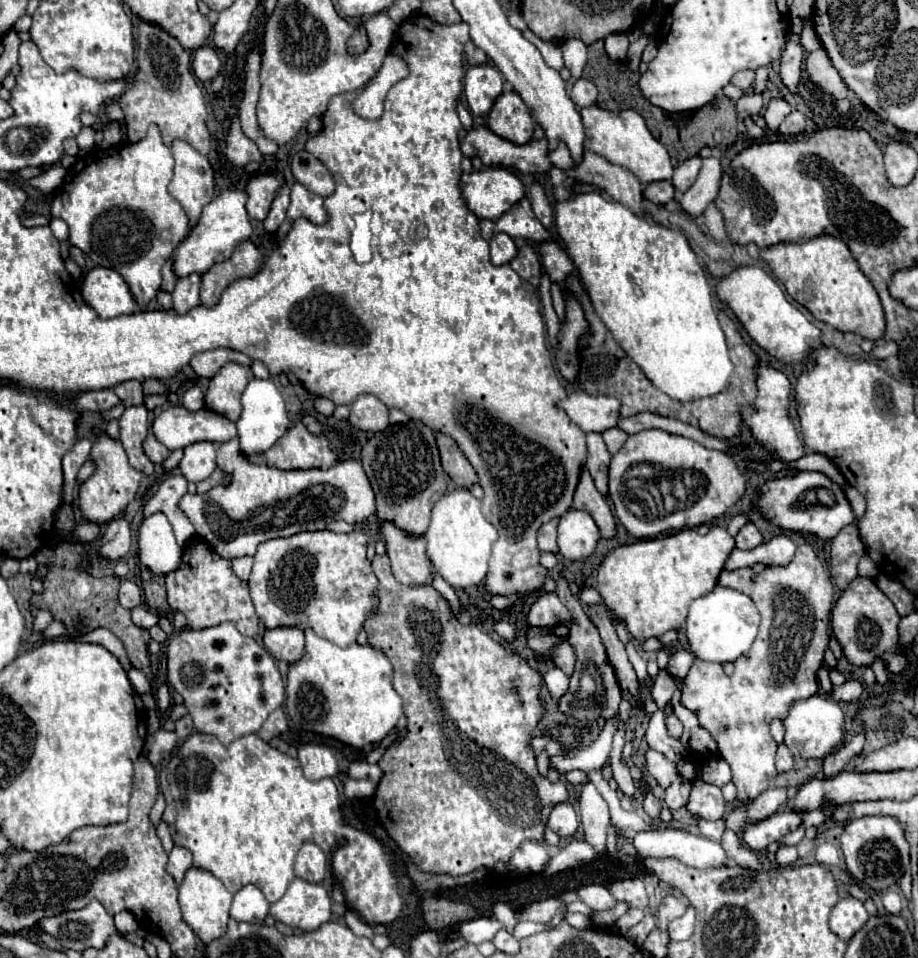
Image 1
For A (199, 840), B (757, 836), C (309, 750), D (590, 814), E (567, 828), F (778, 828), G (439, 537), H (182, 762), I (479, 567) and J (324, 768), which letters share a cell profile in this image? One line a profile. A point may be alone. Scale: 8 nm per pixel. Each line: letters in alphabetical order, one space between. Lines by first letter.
A H
B F
C J
D
E
G I

